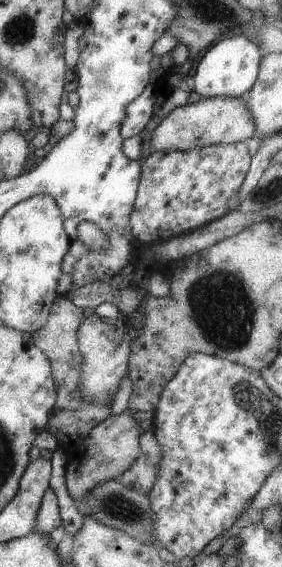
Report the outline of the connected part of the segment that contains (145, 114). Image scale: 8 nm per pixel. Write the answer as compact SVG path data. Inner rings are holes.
M148 83L139 95L139 99L134 99L127 105L127 119L123 119L123 139L130 140L133 136L139 134L152 117L155 101L154 85Z

